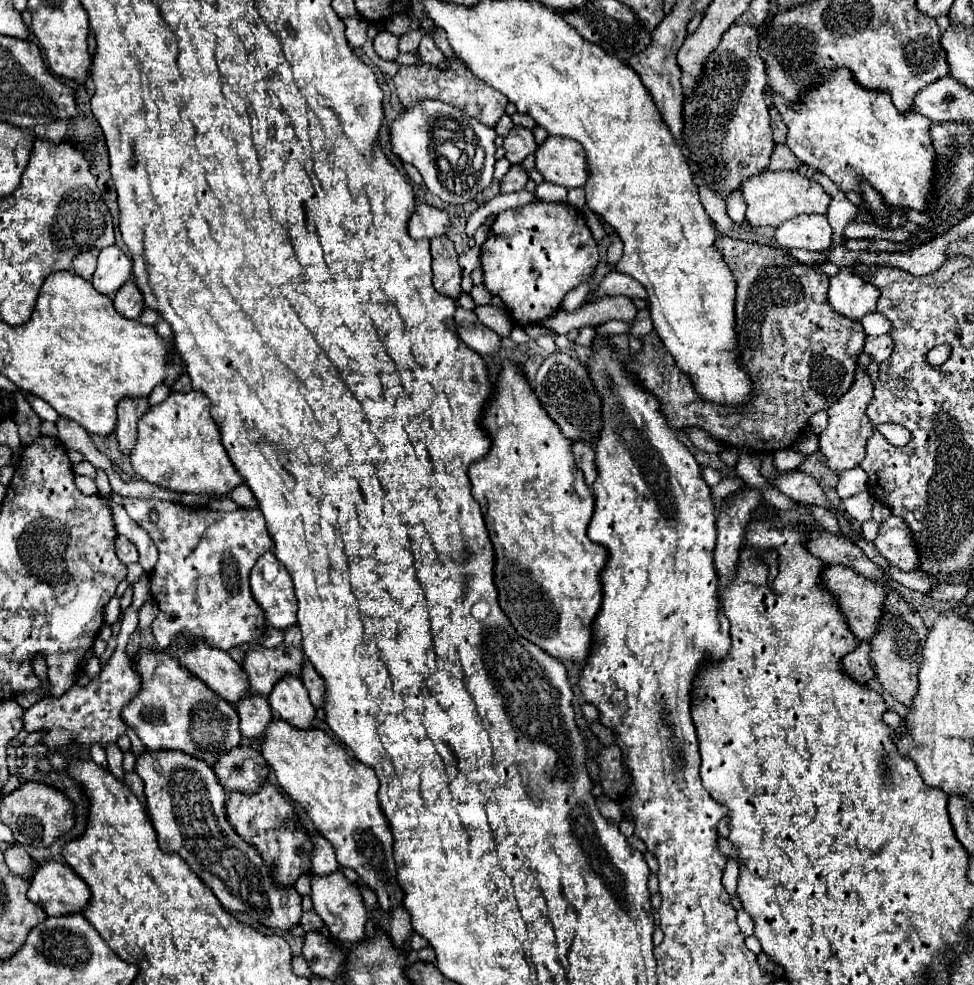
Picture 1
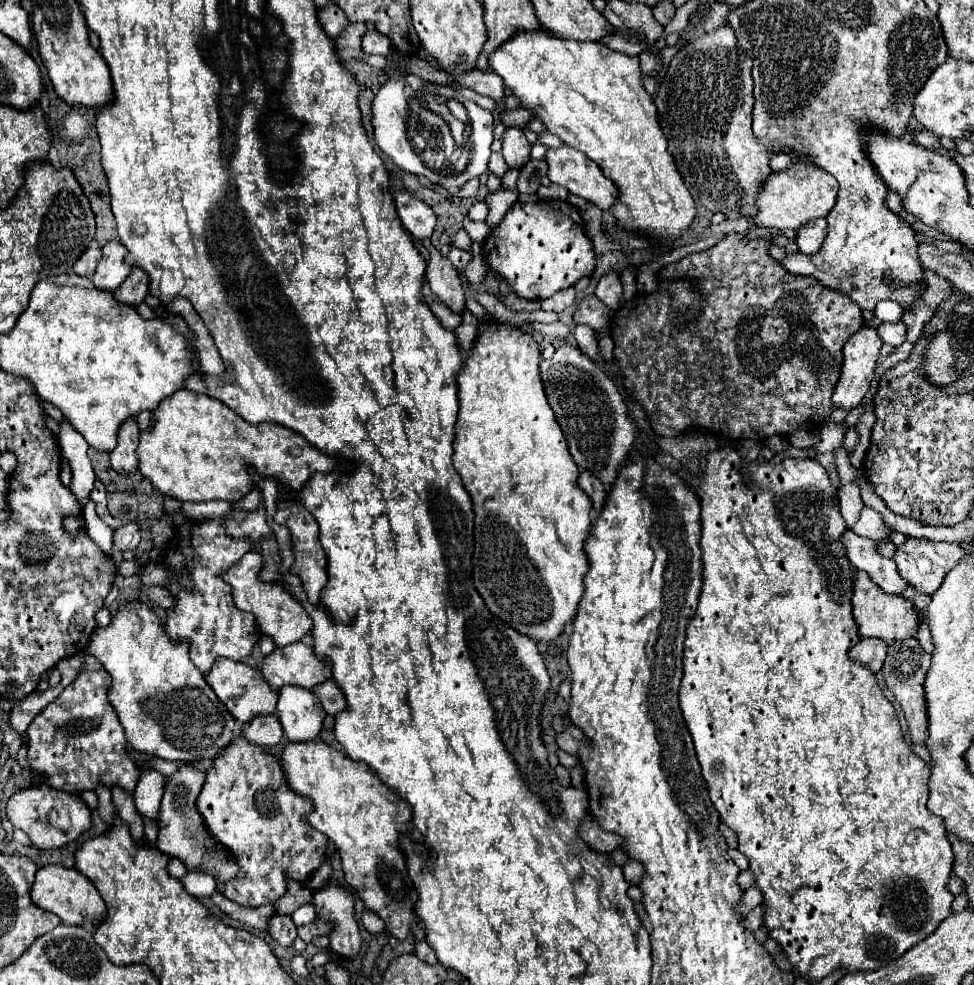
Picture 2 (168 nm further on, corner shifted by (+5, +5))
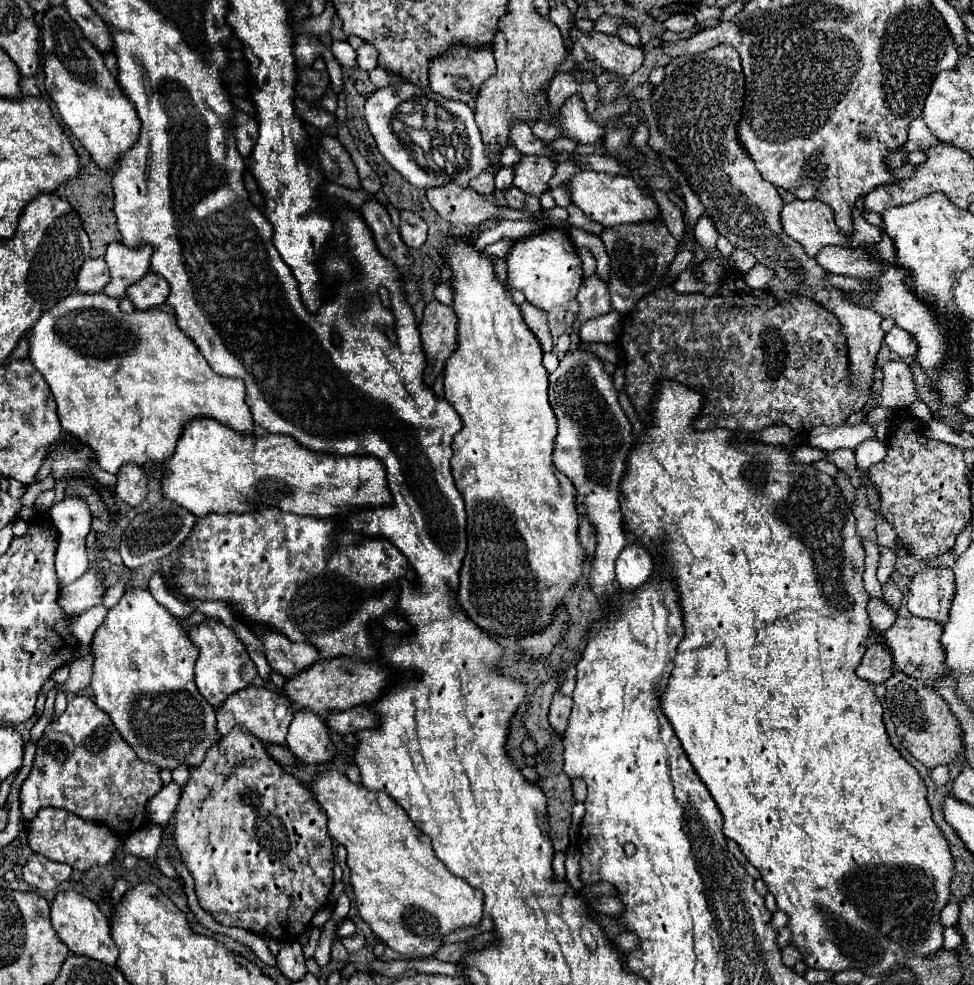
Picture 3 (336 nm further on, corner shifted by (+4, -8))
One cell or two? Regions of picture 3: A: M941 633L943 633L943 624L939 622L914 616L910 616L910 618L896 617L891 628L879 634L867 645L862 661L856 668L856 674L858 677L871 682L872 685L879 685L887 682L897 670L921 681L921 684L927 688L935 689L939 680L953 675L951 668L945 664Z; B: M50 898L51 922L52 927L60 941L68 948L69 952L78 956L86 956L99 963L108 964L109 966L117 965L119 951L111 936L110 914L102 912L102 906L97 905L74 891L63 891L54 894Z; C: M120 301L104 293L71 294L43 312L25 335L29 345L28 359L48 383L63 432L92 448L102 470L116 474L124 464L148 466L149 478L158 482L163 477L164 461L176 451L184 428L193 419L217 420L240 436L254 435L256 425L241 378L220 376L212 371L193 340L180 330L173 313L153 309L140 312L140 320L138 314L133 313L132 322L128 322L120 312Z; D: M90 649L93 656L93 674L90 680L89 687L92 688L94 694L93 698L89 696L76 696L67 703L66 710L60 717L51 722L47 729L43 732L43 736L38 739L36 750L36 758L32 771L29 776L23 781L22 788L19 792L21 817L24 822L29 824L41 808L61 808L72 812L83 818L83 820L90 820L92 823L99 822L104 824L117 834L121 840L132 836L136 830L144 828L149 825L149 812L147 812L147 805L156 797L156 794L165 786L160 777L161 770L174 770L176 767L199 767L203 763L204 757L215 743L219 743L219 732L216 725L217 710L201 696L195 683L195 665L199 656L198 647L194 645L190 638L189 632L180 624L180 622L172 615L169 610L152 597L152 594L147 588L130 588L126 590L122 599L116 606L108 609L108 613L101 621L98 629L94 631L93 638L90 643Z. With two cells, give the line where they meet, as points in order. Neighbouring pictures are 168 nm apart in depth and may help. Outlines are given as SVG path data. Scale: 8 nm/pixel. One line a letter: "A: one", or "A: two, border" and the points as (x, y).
A: two, border (875, 639), (882, 640), (887, 646), (892, 657), (892, 667), (895, 670)
B: one
C: one
D: two, border (93, 698), (135, 754), (161, 769)

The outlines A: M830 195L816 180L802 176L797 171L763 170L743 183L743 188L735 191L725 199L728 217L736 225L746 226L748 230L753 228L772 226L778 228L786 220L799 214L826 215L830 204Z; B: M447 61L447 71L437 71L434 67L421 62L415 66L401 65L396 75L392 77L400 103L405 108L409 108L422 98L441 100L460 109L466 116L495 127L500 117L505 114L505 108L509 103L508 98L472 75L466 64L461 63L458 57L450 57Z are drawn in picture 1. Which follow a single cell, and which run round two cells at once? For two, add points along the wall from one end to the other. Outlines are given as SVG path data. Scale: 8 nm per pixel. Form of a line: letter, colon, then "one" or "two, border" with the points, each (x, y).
A: two, border (740, 190), (744, 201), (745, 225)
B: one

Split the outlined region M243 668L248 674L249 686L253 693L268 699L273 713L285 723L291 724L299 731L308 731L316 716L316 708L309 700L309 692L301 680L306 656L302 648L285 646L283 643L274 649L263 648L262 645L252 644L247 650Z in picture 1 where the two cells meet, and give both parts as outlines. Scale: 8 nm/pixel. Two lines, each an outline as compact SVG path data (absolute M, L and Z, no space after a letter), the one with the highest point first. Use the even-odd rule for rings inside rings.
M283 643L274 649L252 644L245 655L242 665L248 674L250 689L264 698L284 676L301 677L306 659L302 648Z
M284 676L267 697L273 713L299 731L308 731L316 716L316 708L309 700L309 692L301 677Z

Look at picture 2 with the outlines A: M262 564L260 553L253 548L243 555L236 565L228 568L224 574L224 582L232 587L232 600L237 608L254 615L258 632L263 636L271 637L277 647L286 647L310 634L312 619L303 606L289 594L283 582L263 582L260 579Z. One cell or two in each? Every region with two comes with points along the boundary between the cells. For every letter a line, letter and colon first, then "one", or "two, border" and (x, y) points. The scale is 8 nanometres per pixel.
A: one

